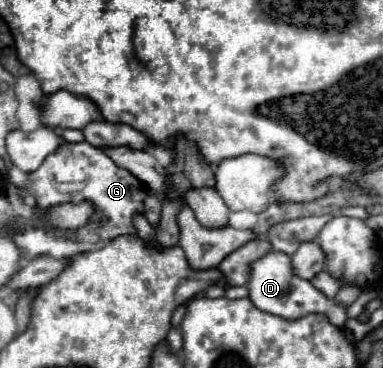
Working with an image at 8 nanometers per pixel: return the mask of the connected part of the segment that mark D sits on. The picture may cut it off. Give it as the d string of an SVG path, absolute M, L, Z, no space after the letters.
M269 251L261 259L255 259L249 265L249 269L251 269L251 275L247 281L249 283L247 285L249 299L261 311L267 311L267 313L273 313L273 315L279 315L285 319L297 319L297 317L303 317L307 313L323 313L333 325L338 327L343 327L347 321L347 307L321 295L321 291L317 291L311 281L295 275L289 255L285 255L281 251Z

